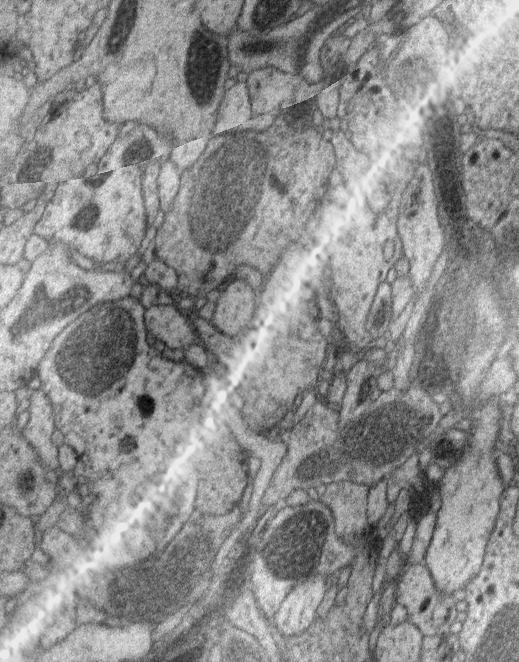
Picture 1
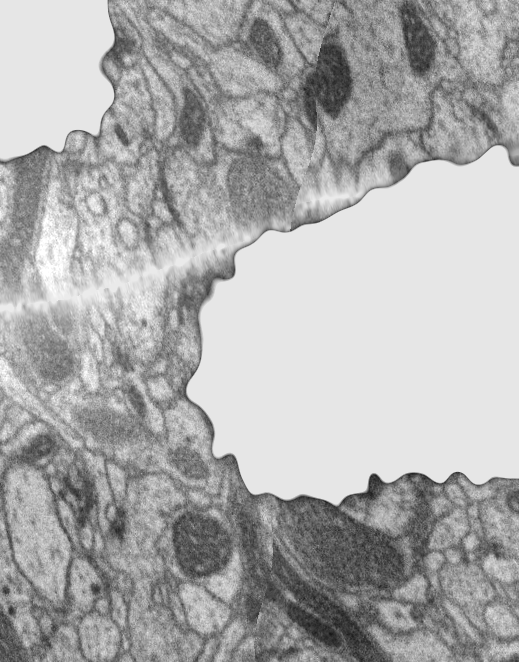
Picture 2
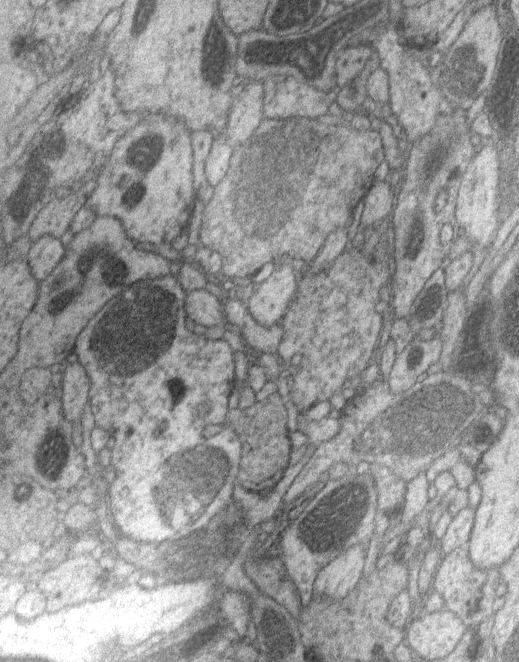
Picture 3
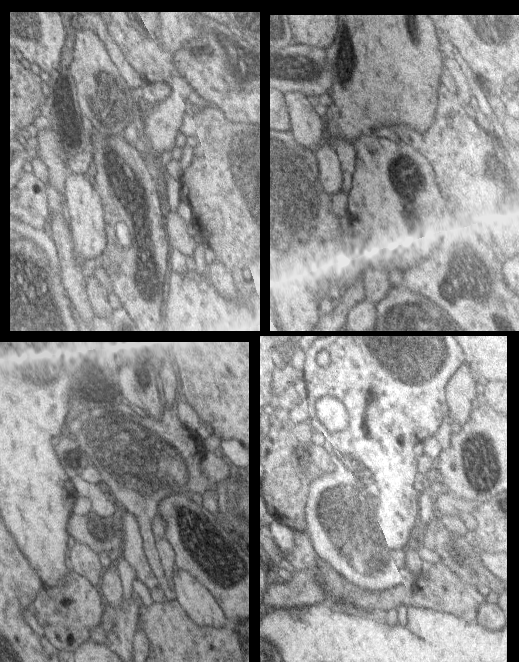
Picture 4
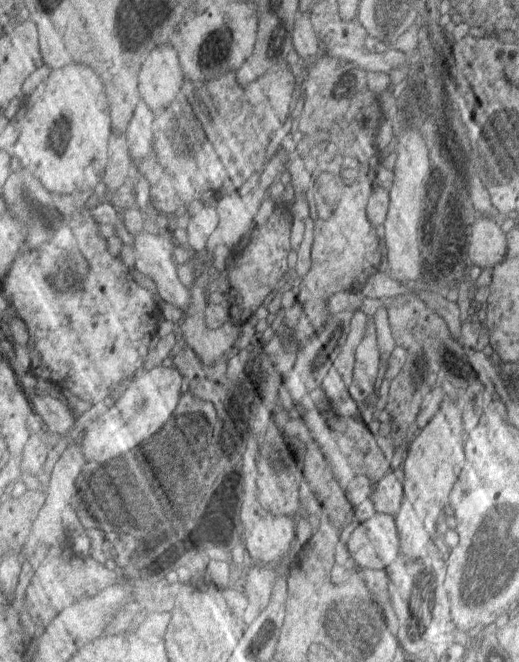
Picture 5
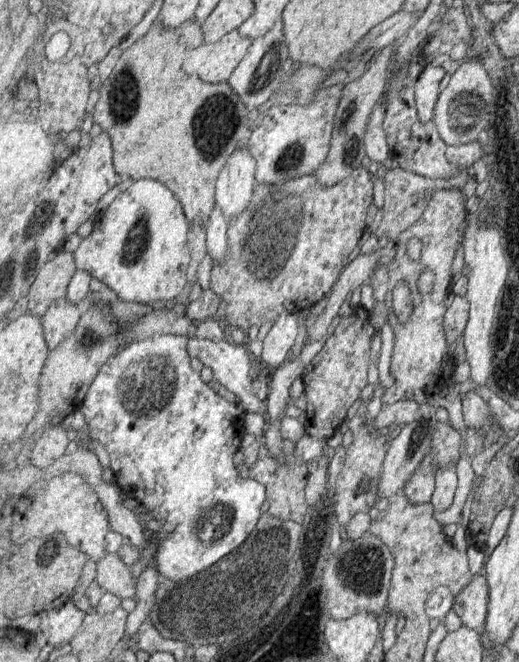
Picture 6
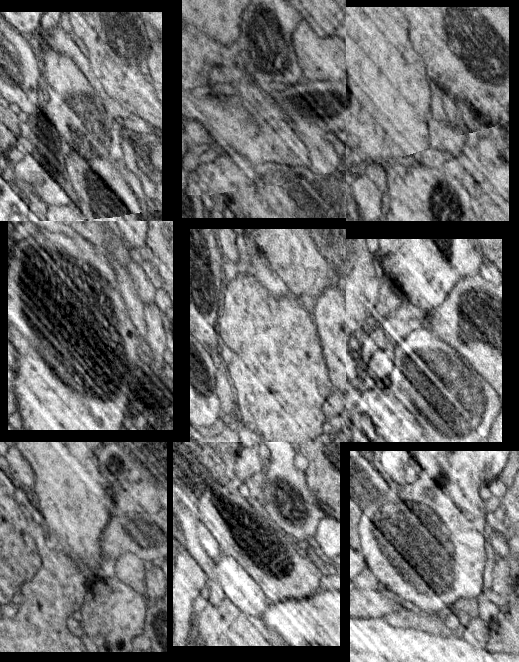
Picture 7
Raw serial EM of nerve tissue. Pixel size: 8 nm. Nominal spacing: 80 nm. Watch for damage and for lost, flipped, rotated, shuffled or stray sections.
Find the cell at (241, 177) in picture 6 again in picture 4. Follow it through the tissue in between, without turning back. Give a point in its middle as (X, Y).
(307, 126)

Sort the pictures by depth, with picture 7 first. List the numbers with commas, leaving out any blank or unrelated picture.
7, 4, 3, 1, 2, 6, 5

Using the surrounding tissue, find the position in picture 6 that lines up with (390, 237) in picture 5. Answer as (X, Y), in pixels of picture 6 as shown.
(470, 346)

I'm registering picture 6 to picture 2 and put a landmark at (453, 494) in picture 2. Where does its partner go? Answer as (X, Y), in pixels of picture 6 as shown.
(108, 545)

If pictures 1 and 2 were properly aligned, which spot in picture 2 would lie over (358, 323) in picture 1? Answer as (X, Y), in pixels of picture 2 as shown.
(141, 317)

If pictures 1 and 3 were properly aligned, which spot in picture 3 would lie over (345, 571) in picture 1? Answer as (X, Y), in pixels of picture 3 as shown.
(384, 550)

